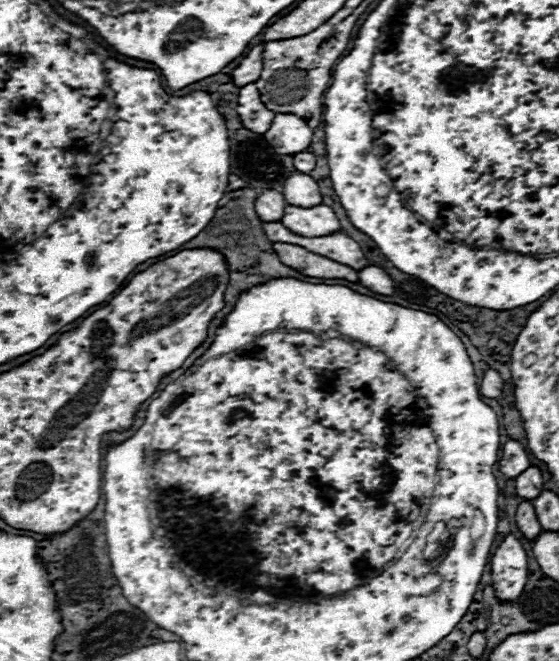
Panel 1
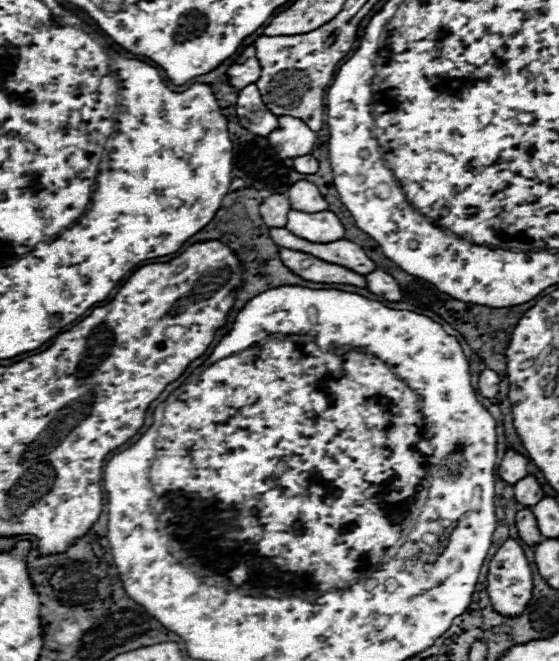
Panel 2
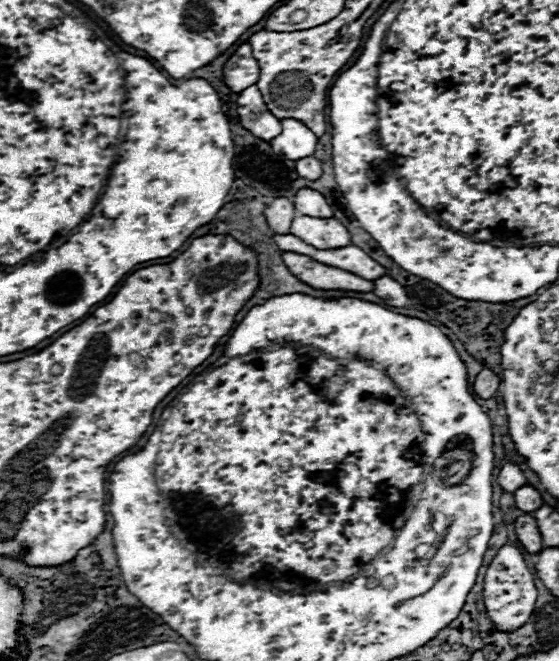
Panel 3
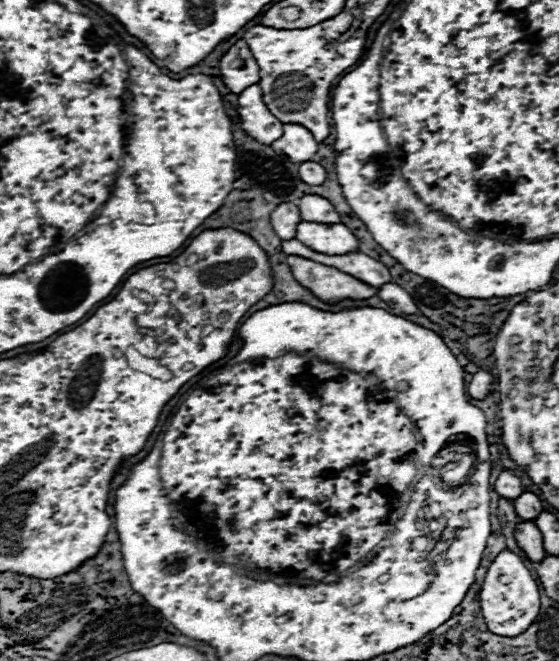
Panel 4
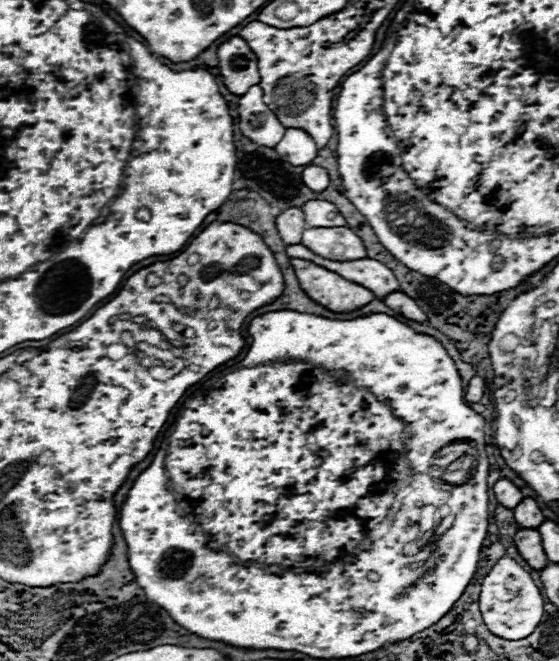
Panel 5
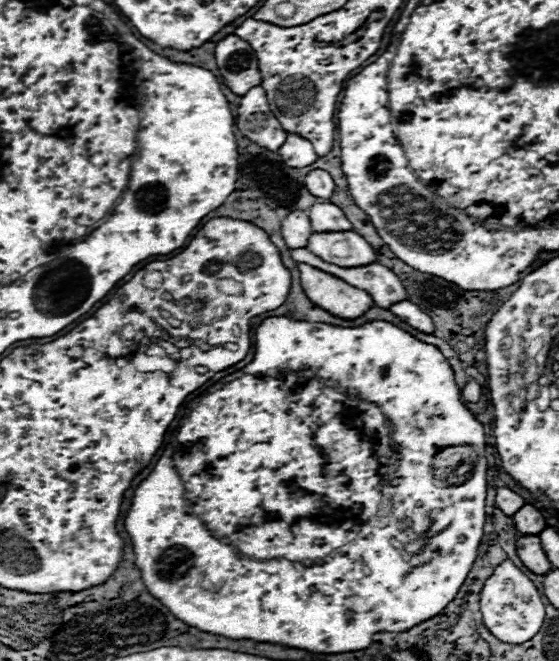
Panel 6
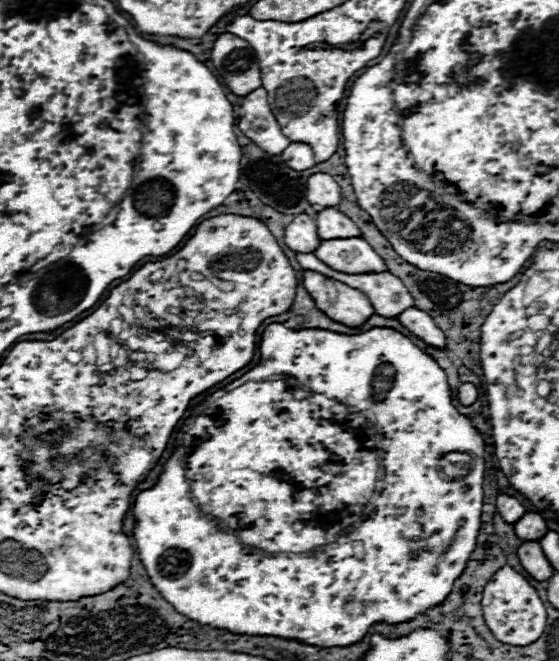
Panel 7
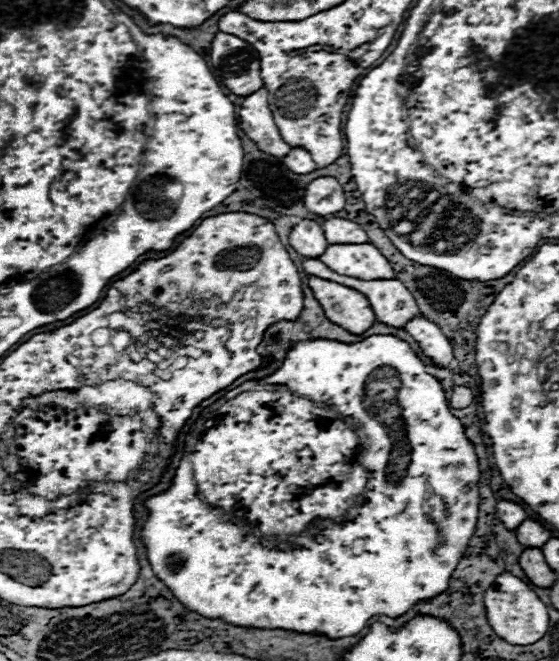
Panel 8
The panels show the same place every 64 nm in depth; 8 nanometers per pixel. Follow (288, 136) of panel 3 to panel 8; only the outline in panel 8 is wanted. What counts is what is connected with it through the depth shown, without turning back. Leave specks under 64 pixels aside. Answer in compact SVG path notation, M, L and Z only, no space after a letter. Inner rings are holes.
M290 148L290 152L282 158L282 162L298 174L308 174L312 170L316 170L316 164L310 156L310 152L306 152L306 148Z

